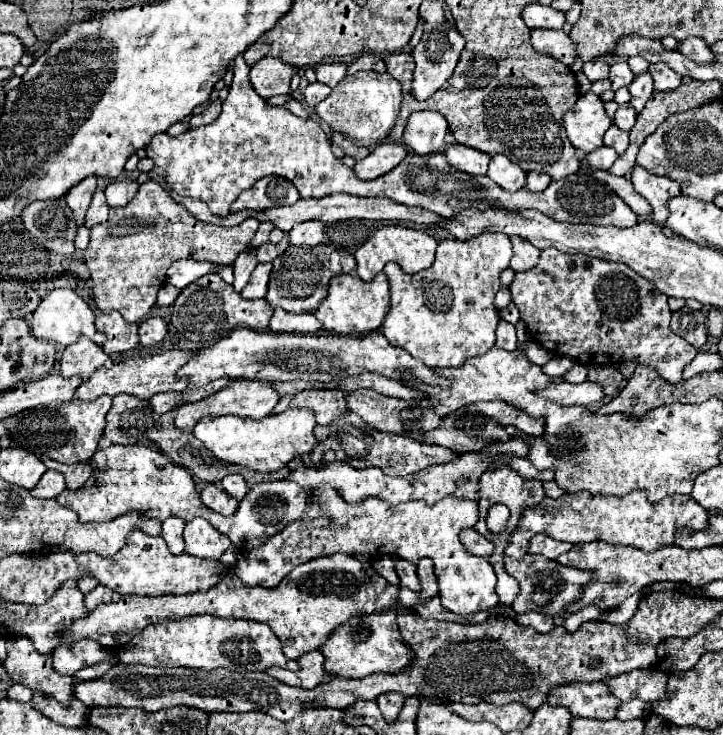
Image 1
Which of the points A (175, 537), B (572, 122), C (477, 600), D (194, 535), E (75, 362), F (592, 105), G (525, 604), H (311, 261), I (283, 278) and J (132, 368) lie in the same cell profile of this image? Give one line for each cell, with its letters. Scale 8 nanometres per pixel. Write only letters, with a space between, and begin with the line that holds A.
A
B F
C
D
E
G
H I
J

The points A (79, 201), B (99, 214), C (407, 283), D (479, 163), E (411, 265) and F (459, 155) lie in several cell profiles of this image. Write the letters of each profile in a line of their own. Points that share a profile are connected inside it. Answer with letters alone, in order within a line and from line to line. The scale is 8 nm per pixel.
A
B
C
D F
E

